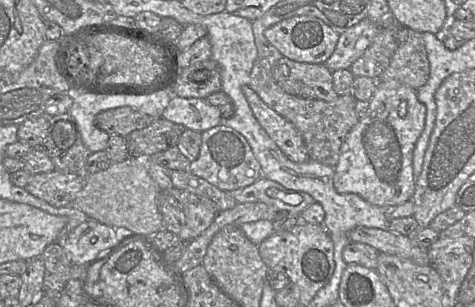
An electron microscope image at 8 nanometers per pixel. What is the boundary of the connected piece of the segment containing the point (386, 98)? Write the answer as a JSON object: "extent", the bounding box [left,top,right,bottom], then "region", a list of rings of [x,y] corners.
{"extent":[333,81,426,208],"region":[[[397,81],[377,82],[377,89],[369,101],[363,118],[346,135],[334,169],[333,185],[338,193],[354,193],[372,205],[387,208],[412,198],[415,179],[412,154],[416,141],[424,129],[426,107],[417,98],[417,90]]]}

